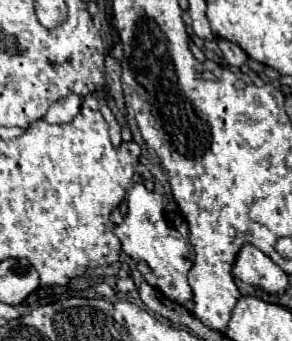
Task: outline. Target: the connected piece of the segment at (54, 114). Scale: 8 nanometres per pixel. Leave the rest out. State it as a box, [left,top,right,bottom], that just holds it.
[43,98,63,124]

